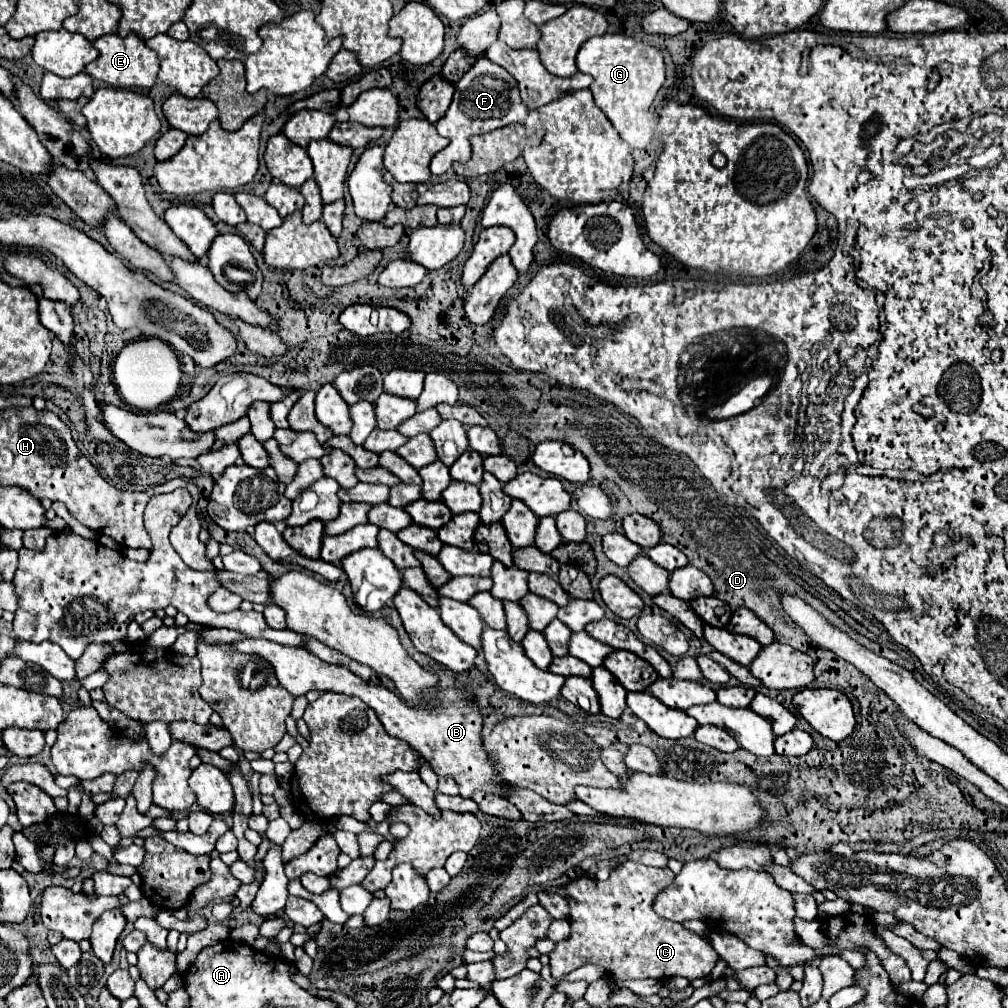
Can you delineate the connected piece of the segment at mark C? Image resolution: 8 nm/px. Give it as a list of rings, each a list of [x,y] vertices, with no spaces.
[[[624,861],[606,881],[592,877],[570,881],[566,891],[570,895],[572,935],[566,941],[556,943],[556,949],[550,953],[552,977],[560,979],[586,963],[594,963],[616,979],[708,979],[718,961],[718,953],[712,945],[700,935],[684,929],[680,923],[656,915],[652,909],[654,895],[668,887],[674,877],[676,875],[668,867],[656,869]]]

